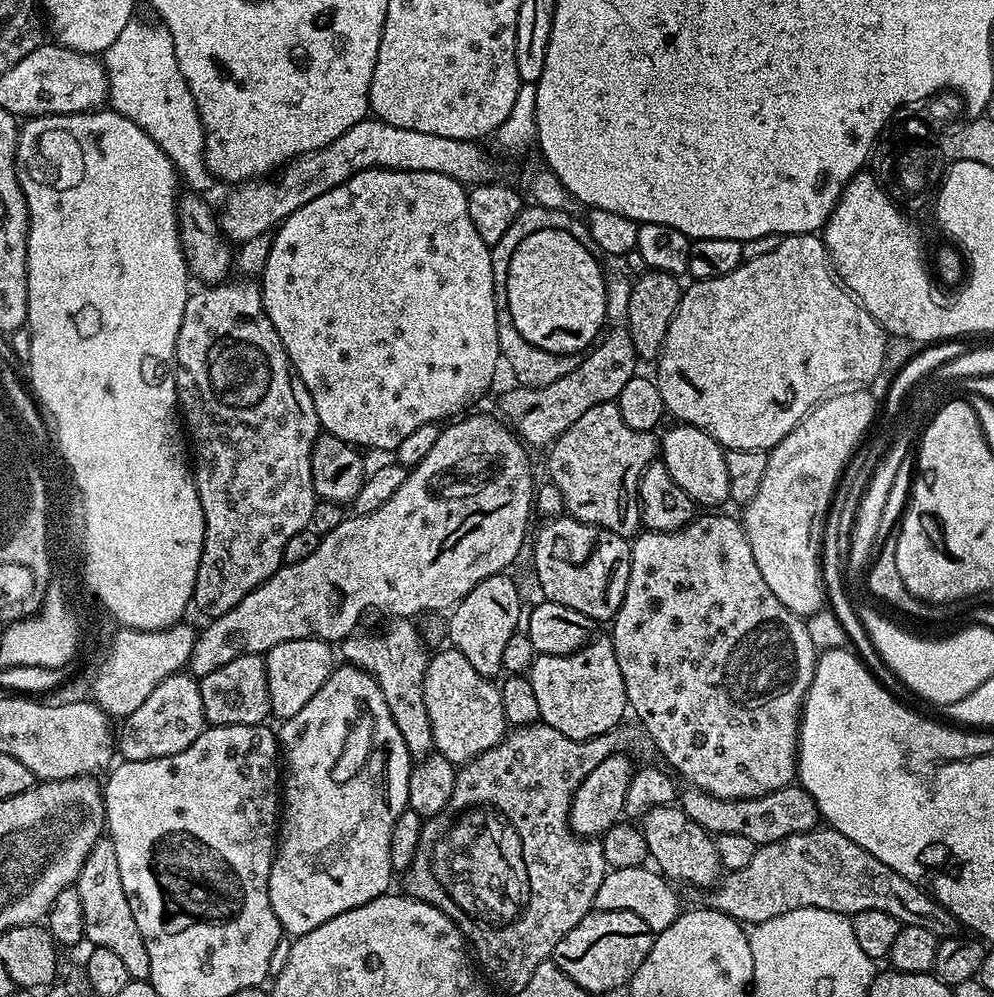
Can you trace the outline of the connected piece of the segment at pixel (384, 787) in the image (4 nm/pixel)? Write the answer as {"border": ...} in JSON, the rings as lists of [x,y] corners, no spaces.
{"border":[[[344,662],[333,667],[330,678],[326,678],[326,686],[298,710],[290,719],[283,721],[278,728],[278,748],[282,753],[282,815],[278,820],[278,847],[272,857],[270,882],[270,906],[278,918],[281,929],[295,938],[302,934],[310,934],[310,930],[318,930],[322,922],[330,922],[330,918],[338,918],[338,914],[346,914],[346,910],[354,910],[374,898],[385,895],[392,884],[394,869],[390,862],[390,838],[394,834],[394,822],[408,808],[408,787],[410,774],[414,767],[414,758],[408,752],[406,742],[402,742],[402,734],[398,734],[398,726],[394,726],[394,718],[390,714],[390,706],[386,706],[386,698],[382,698],[382,690],[378,682],[369,672],[364,672],[350,663]]]}

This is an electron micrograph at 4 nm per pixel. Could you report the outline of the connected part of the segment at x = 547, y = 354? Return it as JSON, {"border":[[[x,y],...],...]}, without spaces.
{"border":[[[532,202],[521,207],[518,218],[514,218],[514,222],[510,222],[510,226],[506,229],[506,234],[502,234],[502,238],[498,238],[498,242],[490,245],[492,253],[490,254],[490,262],[494,266],[494,310],[498,318],[498,346],[503,363],[508,364],[510,371],[516,375],[515,383],[525,388],[541,388],[542,386],[550,386],[550,382],[558,382],[558,378],[570,374],[570,370],[574,370],[580,365],[581,357],[573,354],[563,356],[562,354],[554,354],[550,350],[542,350],[538,346],[534,346],[530,342],[526,342],[526,338],[522,338],[522,334],[518,334],[518,330],[514,326],[514,322],[510,318],[510,306],[506,298],[506,278],[510,270],[510,258],[514,258],[514,250],[518,250],[518,246],[526,238],[530,238],[530,234],[538,234],[538,230],[566,230],[566,234],[570,234],[574,238],[578,238],[578,242],[582,242],[582,246],[590,249],[596,248],[594,238],[590,238],[590,230],[587,223],[583,219],[580,220],[568,210],[554,210],[553,208],[543,208],[541,204]]]}

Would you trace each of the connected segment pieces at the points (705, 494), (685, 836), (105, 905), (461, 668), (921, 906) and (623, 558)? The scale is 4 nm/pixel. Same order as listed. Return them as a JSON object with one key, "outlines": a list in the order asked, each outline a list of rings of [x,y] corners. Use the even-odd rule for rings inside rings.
{"outlines":[[[[674,424],[662,436],[658,444],[660,458],[664,461],[670,476],[678,486],[686,490],[693,503],[704,506],[716,506],[728,502],[729,475],[727,473],[725,449],[705,431],[691,424]]],[[[663,804],[647,809],[642,817],[642,831],[649,857],[653,861],[656,859],[655,867],[669,881],[681,880],[684,884],[693,884],[696,888],[708,890],[721,879],[722,869],[713,833],[698,826],[698,822],[691,820],[683,808]]],[[[101,838],[90,850],[74,885],[78,898],[82,898],[84,940],[97,948],[111,950],[126,965],[129,977],[147,980],[150,974],[150,954],[146,954],[146,942],[138,934],[138,922],[130,914],[130,902],[126,902],[126,890],[122,890],[122,877],[118,871],[118,858],[114,858],[111,839]]],[[[444,646],[437,656],[435,653],[429,659],[424,697],[435,751],[451,764],[463,766],[470,763],[486,750],[495,748],[509,731],[499,687],[489,677],[478,674],[456,648]]],[[[827,826],[759,845],[754,858],[750,858],[750,866],[728,872],[722,883],[713,887],[707,896],[707,907],[717,908],[745,926],[778,918],[778,914],[790,910],[821,908],[845,914],[882,910],[889,912],[901,925],[922,926],[938,938],[947,938],[958,928],[956,917],[936,903],[925,889],[902,878],[902,874],[890,870],[886,862],[878,862],[874,854],[862,850],[862,846]]],[[[567,514],[545,519],[541,524],[544,525],[536,532],[536,549],[531,549],[530,555],[544,599],[570,606],[570,610],[586,614],[586,618],[593,622],[613,620],[622,606],[622,598],[626,598],[626,582],[630,582],[631,543],[625,537],[600,528],[597,524],[587,524]]]]}

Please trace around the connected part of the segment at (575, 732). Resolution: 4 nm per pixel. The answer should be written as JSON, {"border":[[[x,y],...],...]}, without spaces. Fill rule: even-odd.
{"border":[[[608,638],[593,639],[568,656],[537,655],[527,677],[534,686],[540,720],[566,738],[589,740],[611,732],[628,708],[622,670],[618,670],[618,658],[614,658],[614,646]]]}

